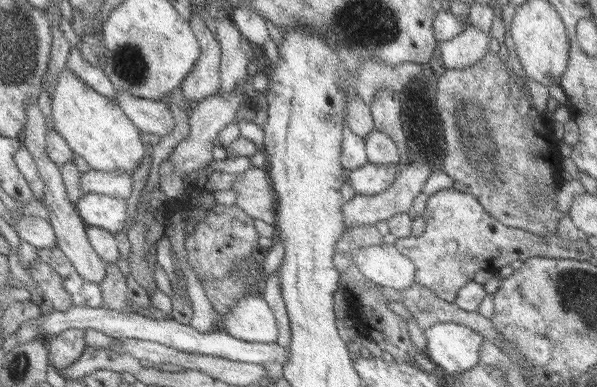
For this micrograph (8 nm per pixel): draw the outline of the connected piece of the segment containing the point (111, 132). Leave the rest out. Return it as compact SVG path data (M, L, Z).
M70 62L56 76L52 85L49 127L60 135L68 148L80 156L89 168L98 172L120 171L132 176L144 156L139 130L110 98L88 88L71 72Z

